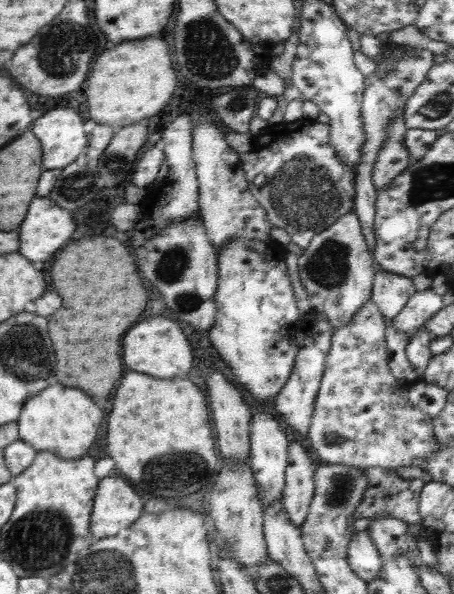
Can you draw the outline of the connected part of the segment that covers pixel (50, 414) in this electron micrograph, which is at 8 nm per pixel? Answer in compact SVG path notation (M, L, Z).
M56 383L27 399L16 422L20 440L30 444L36 451L52 452L69 460L86 455L98 437L102 419L102 409L98 409L88 395L84 395L80 389L70 389Z

